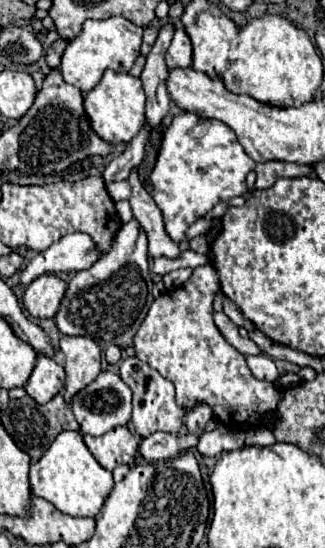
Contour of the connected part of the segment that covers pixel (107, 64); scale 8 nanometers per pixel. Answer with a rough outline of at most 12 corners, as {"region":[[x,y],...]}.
{"region":[[87,20],[63,52],[63,80],[89,92],[103,70],[129,72],[143,28]]}

